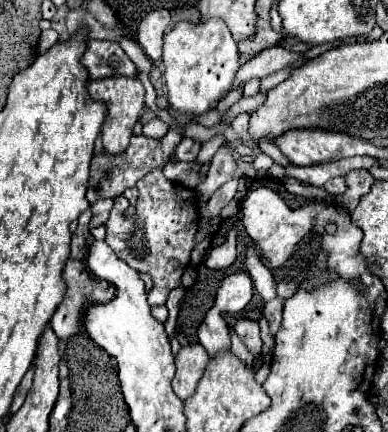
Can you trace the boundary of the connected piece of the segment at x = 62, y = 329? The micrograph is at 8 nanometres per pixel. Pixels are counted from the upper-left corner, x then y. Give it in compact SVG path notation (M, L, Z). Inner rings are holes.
M71 258L65 264L63 276L67 280L67 292L51 318L51 328L57 338L69 340L81 330L81 320L85 316L83 308L87 308L87 304L111 300L115 296L115 288L105 280L93 278L83 262Z

